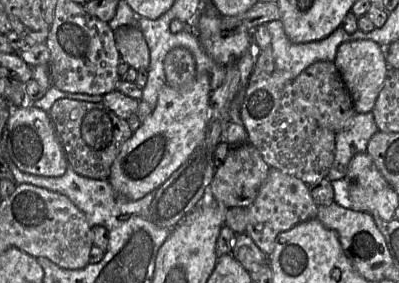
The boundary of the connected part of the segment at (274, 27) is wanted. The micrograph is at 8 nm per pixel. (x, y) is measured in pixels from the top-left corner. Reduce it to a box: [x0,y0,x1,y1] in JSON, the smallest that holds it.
[265,20,358,80]

